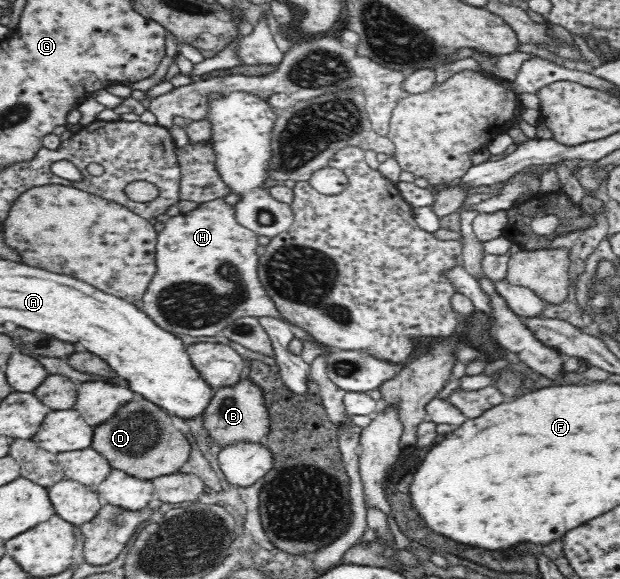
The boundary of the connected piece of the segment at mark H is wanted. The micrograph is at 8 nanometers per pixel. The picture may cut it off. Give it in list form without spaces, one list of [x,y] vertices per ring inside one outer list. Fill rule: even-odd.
[[[223,198],[205,201],[189,213],[170,217],[156,237],[156,273],[152,275],[142,307],[162,329],[192,337],[212,337],[239,317],[278,317],[272,298],[264,292],[257,276],[258,234],[238,224],[235,210]]]

